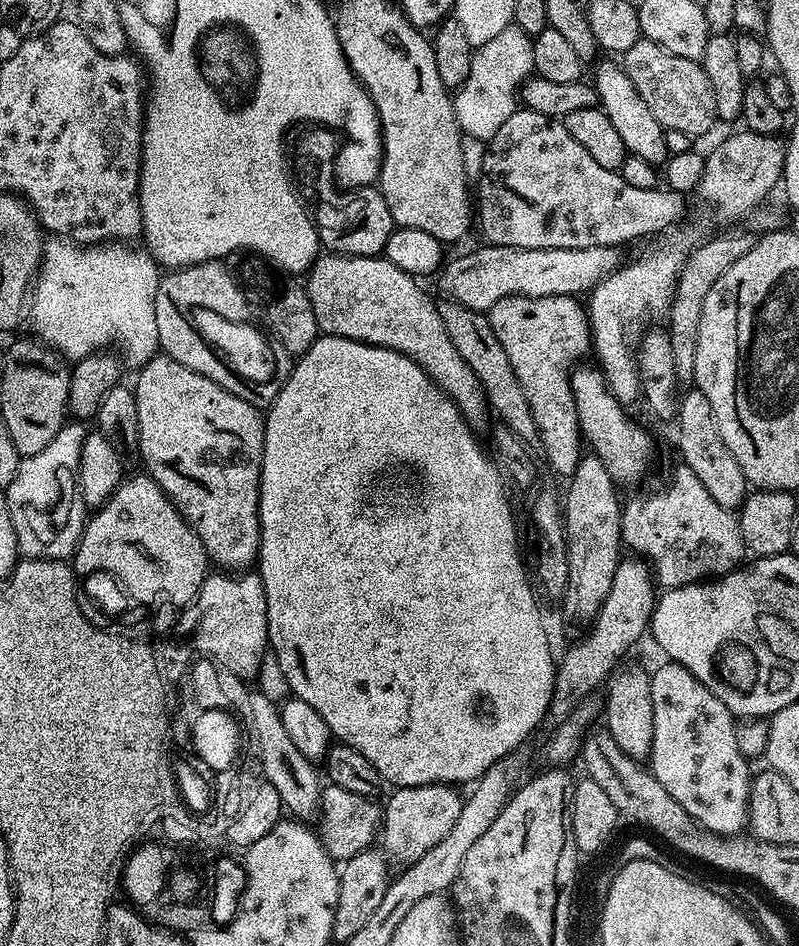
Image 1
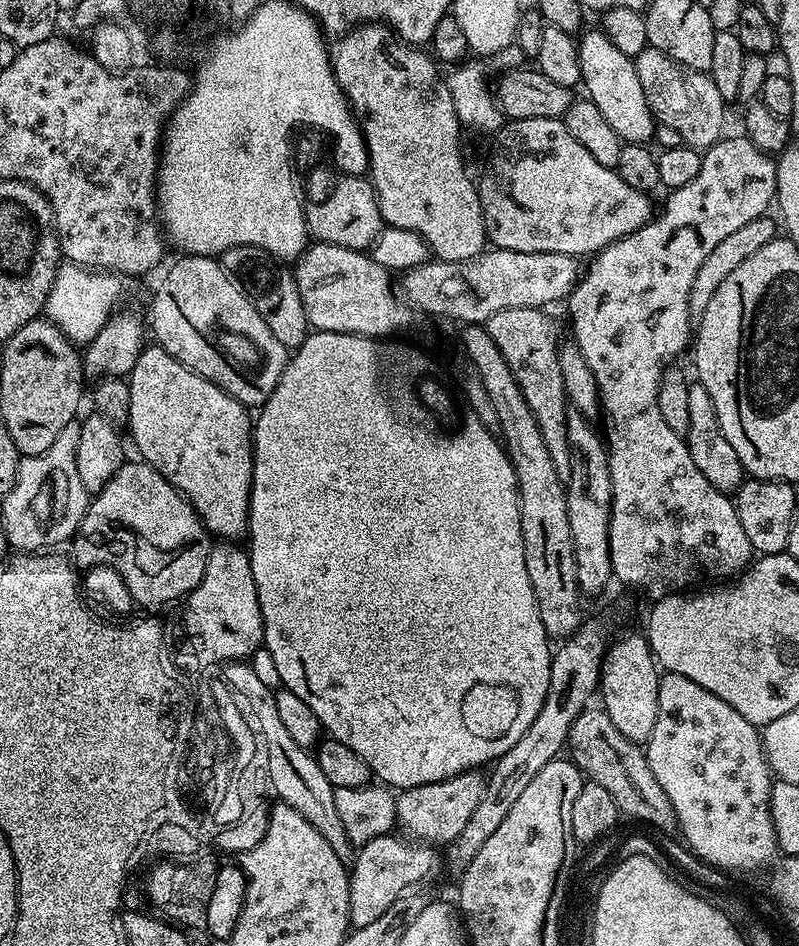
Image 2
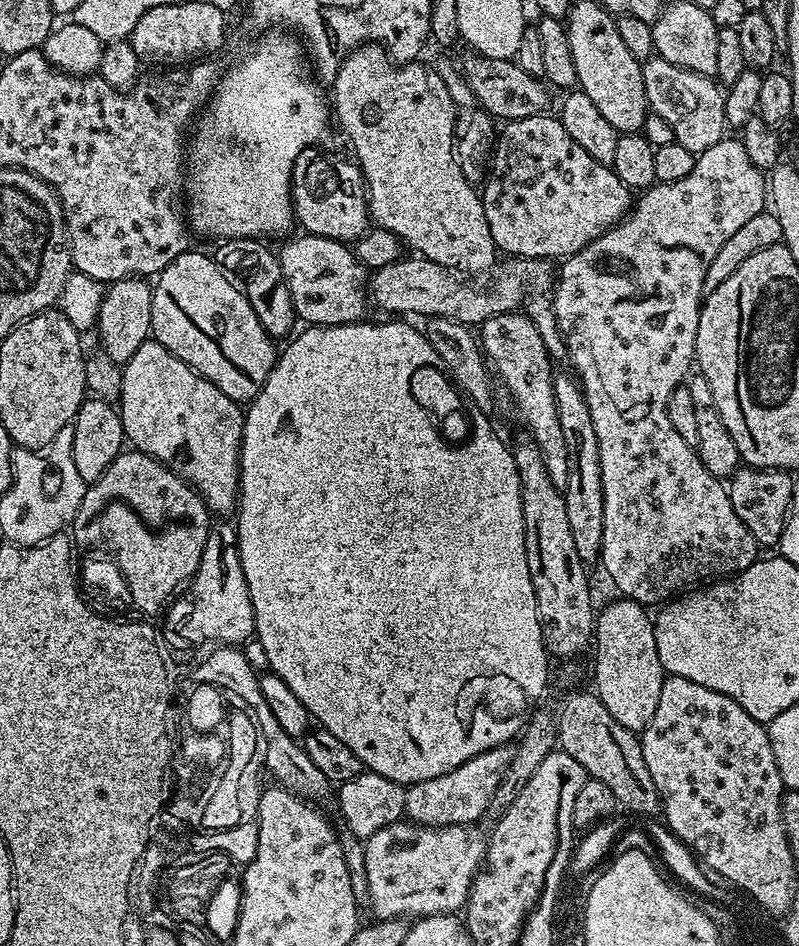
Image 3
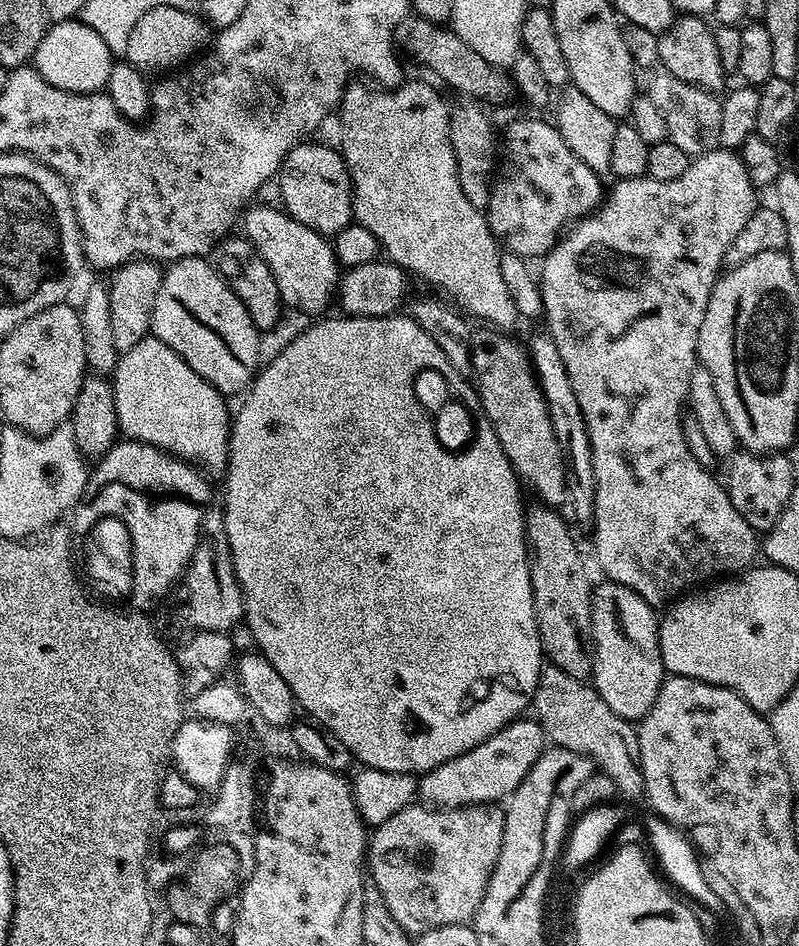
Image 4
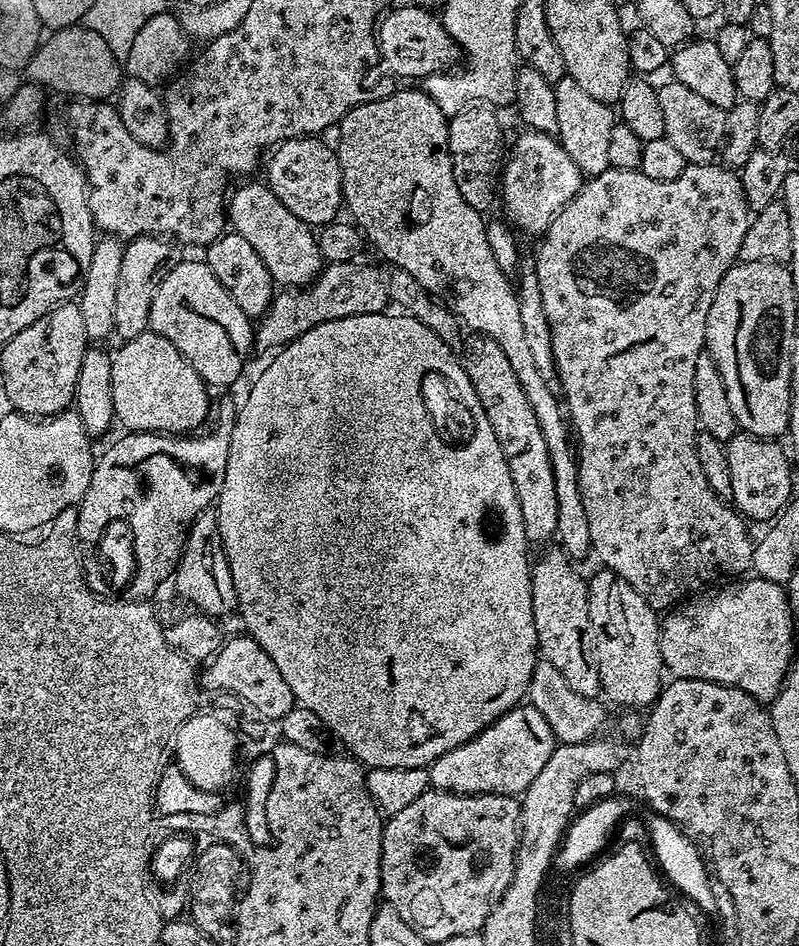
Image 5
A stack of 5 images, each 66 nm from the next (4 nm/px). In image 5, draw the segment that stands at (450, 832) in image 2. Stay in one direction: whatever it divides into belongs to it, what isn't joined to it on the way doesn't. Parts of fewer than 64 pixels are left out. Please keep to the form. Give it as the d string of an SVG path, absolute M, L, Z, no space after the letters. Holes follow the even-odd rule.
M521 702L515 708L499 716L492 724L483 728L476 736L452 750L446 750L435 762L428 765L428 783L433 789L442 792L457 792L463 796L474 794L488 794L494 792L504 796L516 796L522 794L534 782L542 766L546 766L547 759L557 746L556 735L550 730L550 722L534 706L527 702Z

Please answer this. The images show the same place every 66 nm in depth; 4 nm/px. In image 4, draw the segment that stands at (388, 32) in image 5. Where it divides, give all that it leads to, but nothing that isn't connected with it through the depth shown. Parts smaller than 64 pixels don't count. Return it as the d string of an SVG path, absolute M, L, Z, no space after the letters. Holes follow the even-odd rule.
M412 18L407 21L399 29L398 36L404 39L404 48L417 60L420 64L425 64L434 75L440 80L445 80L452 88L457 88L465 97L487 102L492 104L504 104L511 96L514 96L513 78L507 71L495 68L490 62L486 62L482 58L482 54L475 52L470 46L466 46L466 42L462 42L462 38L458 38L456 33L452 31L451 27L442 27L439 23L431 20L424 20L421 18Z

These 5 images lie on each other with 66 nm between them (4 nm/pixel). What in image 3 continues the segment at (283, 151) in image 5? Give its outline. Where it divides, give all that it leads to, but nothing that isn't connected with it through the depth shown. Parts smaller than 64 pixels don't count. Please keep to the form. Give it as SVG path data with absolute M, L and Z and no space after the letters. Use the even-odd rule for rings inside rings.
M305 150L292 167L292 211L297 225L305 233L355 242L368 231L368 190L359 164L340 156L311 156Z

